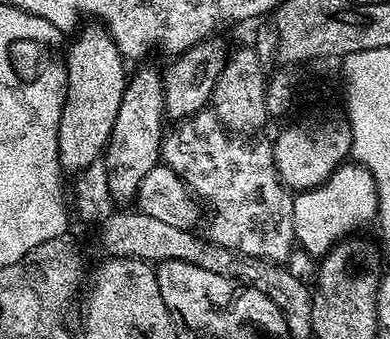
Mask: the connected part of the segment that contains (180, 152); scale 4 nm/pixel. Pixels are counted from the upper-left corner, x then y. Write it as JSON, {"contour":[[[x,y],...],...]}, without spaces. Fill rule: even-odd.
{"contour":[[[199,114],[187,123],[182,136],[178,136],[164,148],[165,167],[172,169],[179,179],[203,205],[210,204],[214,211],[214,222],[210,226],[209,239],[233,253],[243,256],[261,257],[266,261],[282,262],[290,252],[294,239],[294,217],[292,215],[292,196],[284,190],[274,171],[274,149],[269,143],[254,144],[250,152],[237,152],[226,148],[222,143],[228,139],[227,133],[213,115]]]}

